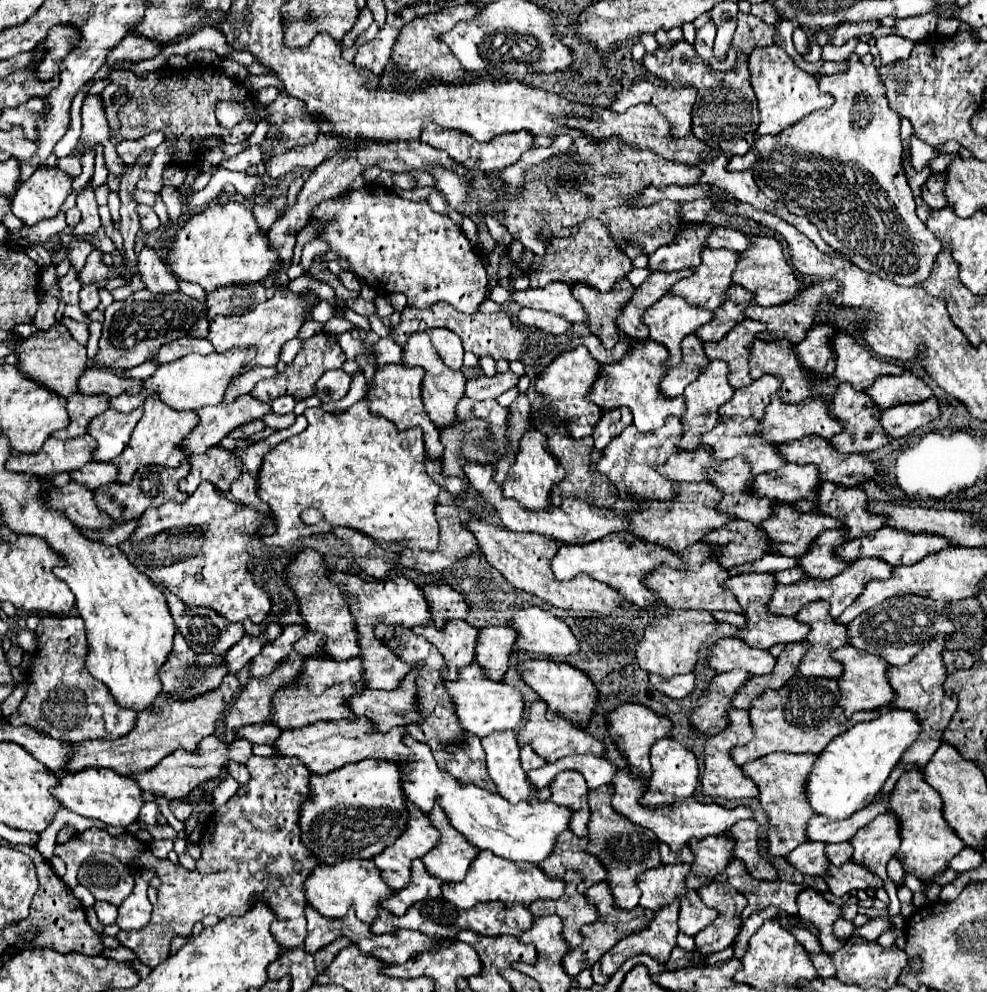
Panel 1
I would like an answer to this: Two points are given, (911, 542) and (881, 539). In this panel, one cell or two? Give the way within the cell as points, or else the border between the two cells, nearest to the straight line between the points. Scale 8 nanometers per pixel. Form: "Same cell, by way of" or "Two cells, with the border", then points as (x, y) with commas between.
Same cell, by way of (896, 540)

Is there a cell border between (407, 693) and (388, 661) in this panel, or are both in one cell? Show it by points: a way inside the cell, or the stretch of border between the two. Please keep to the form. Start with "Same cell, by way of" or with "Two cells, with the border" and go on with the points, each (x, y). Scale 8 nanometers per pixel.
Two cells, with the border (368, 688), (378, 690), (397, 690), (401, 686), (403, 679), (409, 673), (411, 673), (411, 671), (417, 669)

